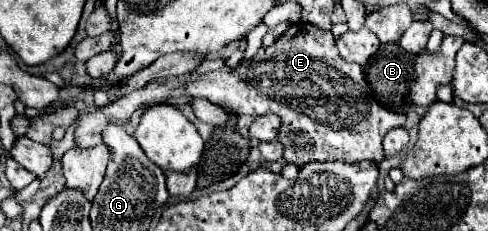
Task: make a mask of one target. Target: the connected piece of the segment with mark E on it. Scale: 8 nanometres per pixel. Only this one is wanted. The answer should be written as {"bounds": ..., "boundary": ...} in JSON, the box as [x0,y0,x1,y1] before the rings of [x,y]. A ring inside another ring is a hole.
{"bounds":[75,23,405,167],"boundary":[[[295,23],[289,25],[289,29],[271,45],[271,47],[261,47],[259,53],[243,63],[239,63],[235,69],[221,67],[211,73],[185,73],[181,77],[165,77],[157,79],[155,83],[147,83],[143,89],[129,93],[125,97],[119,97],[107,107],[101,107],[91,113],[83,113],[79,117],[79,123],[75,127],[75,145],[77,147],[95,147],[101,143],[101,127],[105,123],[125,123],[135,109],[149,101],[159,101],[169,95],[177,97],[203,97],[211,101],[213,105],[219,105],[231,113],[255,113],[255,115],[265,115],[265,113],[275,113],[281,117],[281,135],[277,137],[285,145],[285,159],[287,163],[293,163],[297,167],[303,167],[309,161],[345,161],[345,163],[359,163],[359,161],[373,161],[381,163],[383,159],[383,147],[381,141],[385,133],[393,127],[401,127],[405,123],[405,115],[387,111],[381,107],[375,99],[373,93],[365,81],[363,69],[357,63],[347,63],[341,59],[335,39],[331,31],[313,27],[309,23]]]}

